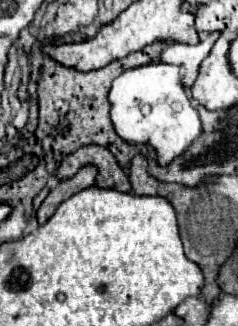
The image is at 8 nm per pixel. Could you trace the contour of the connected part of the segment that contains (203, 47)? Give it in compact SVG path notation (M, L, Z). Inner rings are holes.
M213 32L213 34L201 34L199 44L195 44L195 46L171 42L171 44L161 52L159 62L181 66L181 82L183 82L183 86L189 88L189 86L195 82L195 78L197 78L197 70L199 70L201 60L209 54L209 50L211 50L211 46L215 44L217 36L219 36L217 32Z

